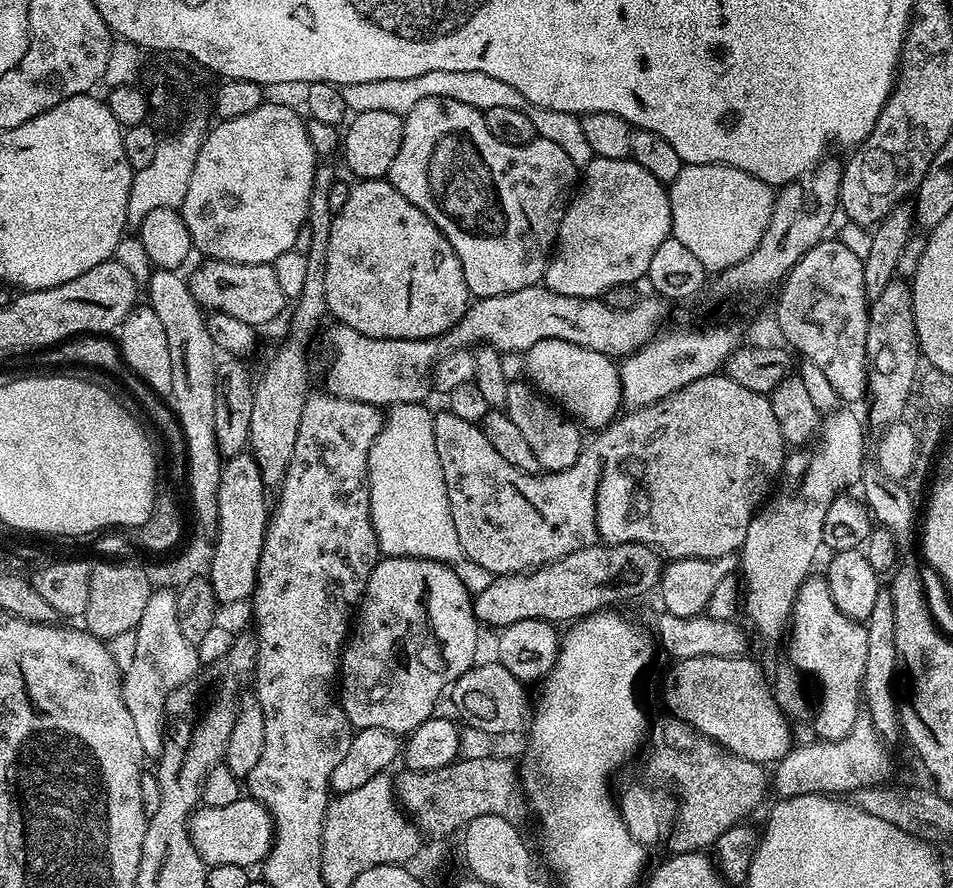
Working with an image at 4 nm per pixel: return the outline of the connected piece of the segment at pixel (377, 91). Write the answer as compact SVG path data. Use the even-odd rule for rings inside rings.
M430 70L430 74L418 74L418 78L390 78L378 82L354 82L343 85L340 89L349 113L355 114L366 110L390 110L394 114L404 116L424 98L454 98L454 102L466 102L466 106L479 108L481 112L494 106L510 106L510 110L522 110L530 122L534 122L537 137L554 142L570 157L570 162L578 166L589 164L594 159L590 150L590 141L580 125L581 117L575 112L562 110L546 110L542 106L534 106L514 86L506 86L498 78L490 78L490 74L478 74L478 70Z

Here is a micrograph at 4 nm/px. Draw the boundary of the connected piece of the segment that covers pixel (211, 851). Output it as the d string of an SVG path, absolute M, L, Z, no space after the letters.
M251 798L230 802L230 806L197 807L189 819L188 833L194 842L194 850L198 850L205 865L225 864L249 870L255 869L255 864L256 867L263 865L274 839L272 816L268 808Z

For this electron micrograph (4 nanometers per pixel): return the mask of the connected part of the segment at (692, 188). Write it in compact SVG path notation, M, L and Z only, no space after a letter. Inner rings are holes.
M685 164L668 188L671 239L682 242L702 262L705 273L719 274L742 262L762 242L772 217L773 185L725 164Z

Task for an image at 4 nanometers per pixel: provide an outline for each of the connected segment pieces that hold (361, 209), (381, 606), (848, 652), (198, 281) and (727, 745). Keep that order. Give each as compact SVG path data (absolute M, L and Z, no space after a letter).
M381 178L356 180L350 187L350 198L346 198L346 206L342 206L342 210L335 212L332 217L330 246L326 246L326 302L331 319L334 318L333 321L358 330L358 334L363 336L379 340L436 340L449 332L466 314L470 303L470 293L466 286L466 278L462 274L462 262L458 258L454 246L450 246L450 242L446 242L442 230L438 230L438 226L434 226L434 222L430 222L430 218L426 218L426 214L422 214L422 210L418 210L418 206L414 206L414 202L410 202L402 194L398 194L398 190L393 184L388 183L387 179Z
M384 556L376 561L374 570L366 582L364 598L358 605L358 615L355 617L354 627L344 645L344 651L340 653L338 699L340 709L346 714L348 723L352 725L353 729L381 728L387 732L407 734L413 732L418 726L422 726L422 722L432 719L437 711L436 703L439 702L440 695L443 692L445 695L451 689L452 683L462 674L466 674L466 670L478 660L476 643L480 640L482 628L472 609L472 597L473 593L469 592L468 587L464 585L462 578L451 564L437 564L435 560L415 560L409 556Z
M810 574L795 596L786 658L789 664L810 678L816 678L821 685L821 702L817 703L812 725L821 741L837 741L850 732L857 716L862 713L867 637L861 621L852 620L838 610L827 577L816 575Z
M205 259L187 277L190 290L200 307L208 312L225 312L242 322L253 326L268 324L276 320L286 308L286 298L282 286L278 286L278 277L271 264L243 264L229 260Z
M691 656L676 660L664 680L665 709L726 750L755 764L772 766L794 747L793 725L775 701L769 677L746 657Z

